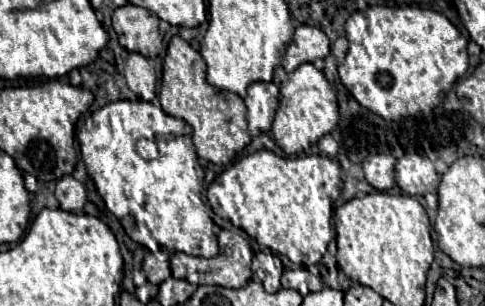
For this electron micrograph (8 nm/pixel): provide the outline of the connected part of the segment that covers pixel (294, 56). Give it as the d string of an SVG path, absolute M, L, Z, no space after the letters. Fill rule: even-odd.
M299 26L295 30L293 42L289 44L285 56L283 56L283 68L285 72L293 72L297 66L305 62L315 62L321 58L327 58L329 52L329 38L313 26Z

